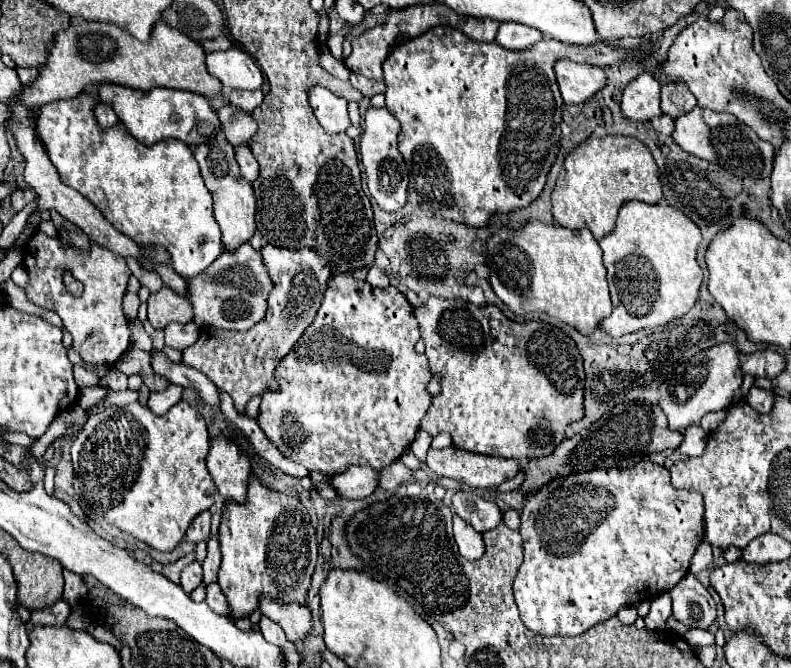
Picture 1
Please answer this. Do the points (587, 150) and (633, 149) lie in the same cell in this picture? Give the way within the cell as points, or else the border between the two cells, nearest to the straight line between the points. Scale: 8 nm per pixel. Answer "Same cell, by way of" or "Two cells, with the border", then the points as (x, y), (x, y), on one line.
Same cell, by way of (609, 168)

